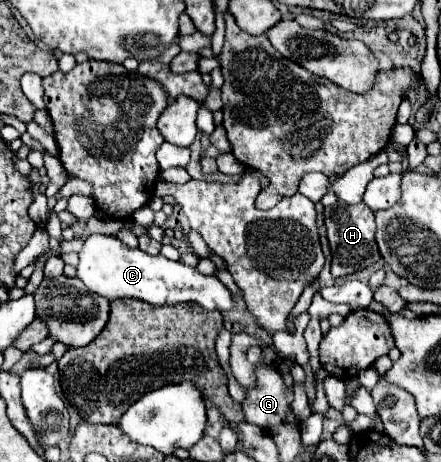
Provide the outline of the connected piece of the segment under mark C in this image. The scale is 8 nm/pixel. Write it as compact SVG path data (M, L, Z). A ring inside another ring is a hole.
M91 234L83 242L83 248L79 250L77 278L83 280L83 284L91 292L105 296L109 300L135 298L149 302L153 306L195 302L207 310L221 310L221 312L233 308L231 292L215 276L203 276L195 268L185 266L181 260L173 262L161 254L151 256L139 248L129 248L115 236Z

